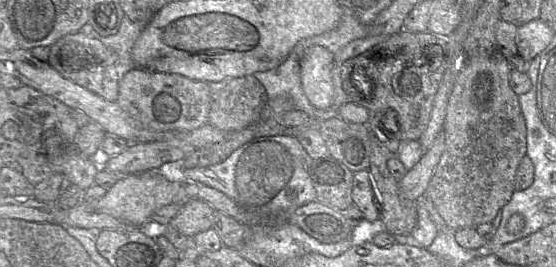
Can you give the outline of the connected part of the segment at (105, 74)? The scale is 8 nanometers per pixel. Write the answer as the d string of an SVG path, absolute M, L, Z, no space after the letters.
M71 33L49 46L47 63L63 78L85 88L108 101L115 101L118 95L117 64L113 63L111 52L99 41L85 34Z

